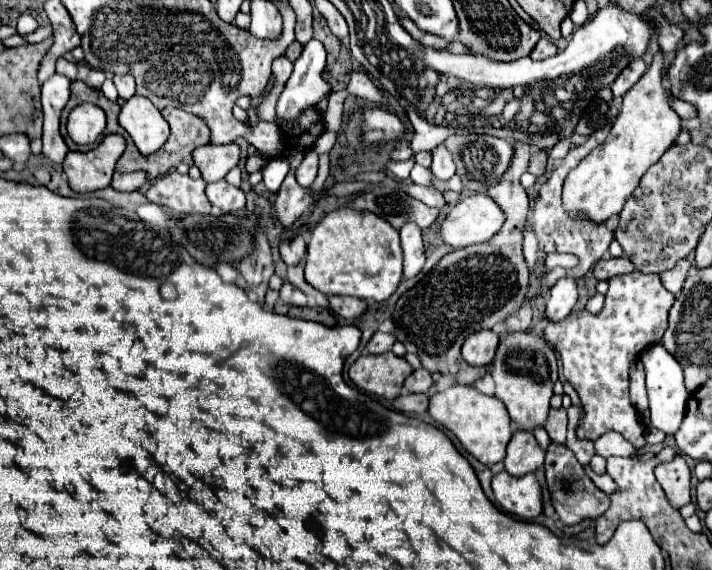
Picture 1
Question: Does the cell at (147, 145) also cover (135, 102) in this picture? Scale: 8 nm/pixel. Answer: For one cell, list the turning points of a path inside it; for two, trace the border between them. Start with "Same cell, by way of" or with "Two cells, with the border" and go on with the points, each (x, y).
Same cell, by way of (153, 135)

